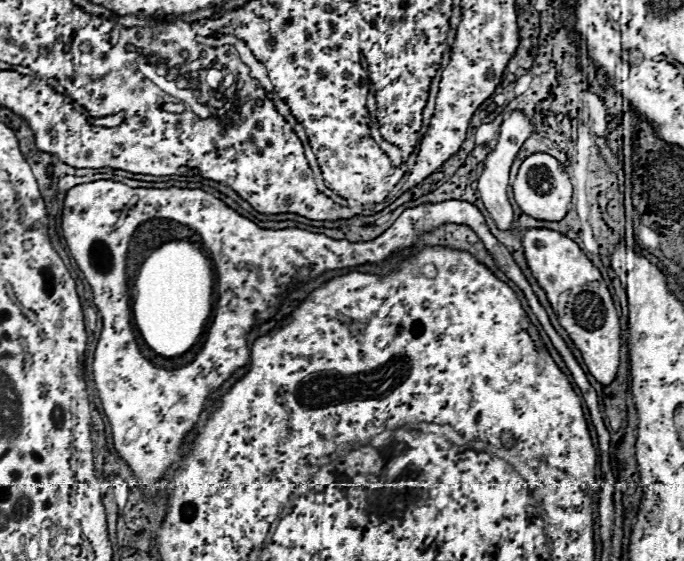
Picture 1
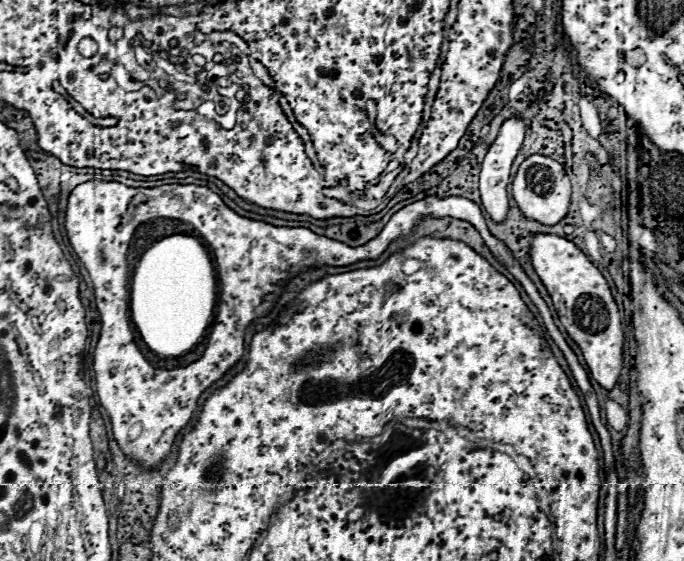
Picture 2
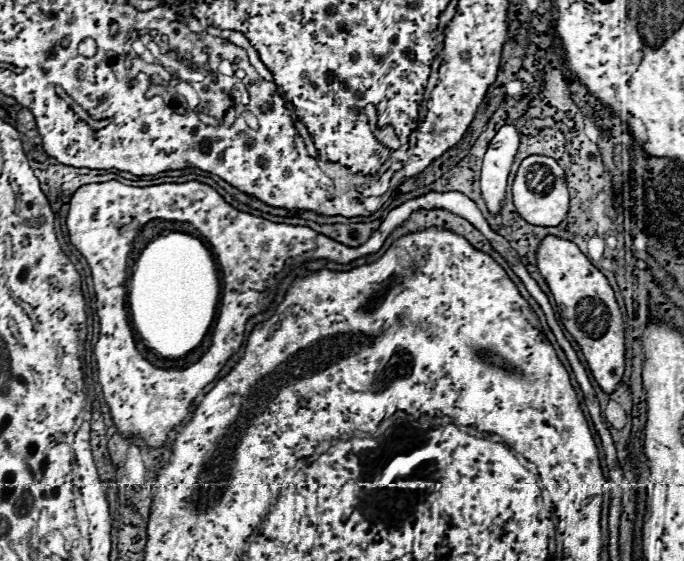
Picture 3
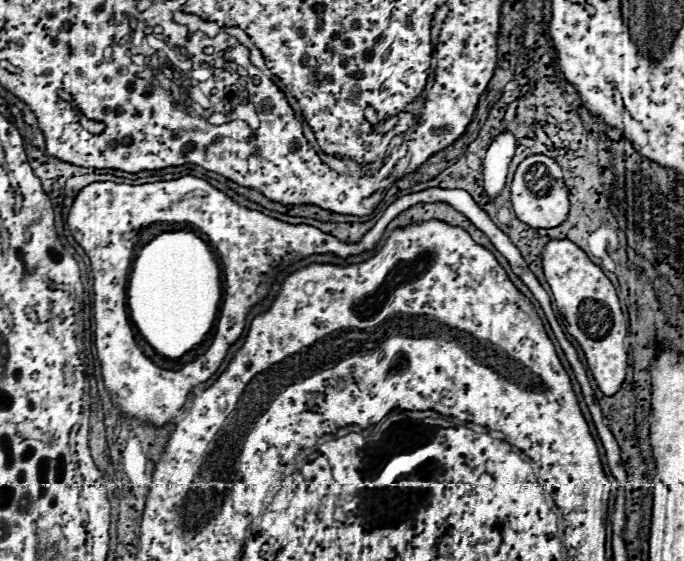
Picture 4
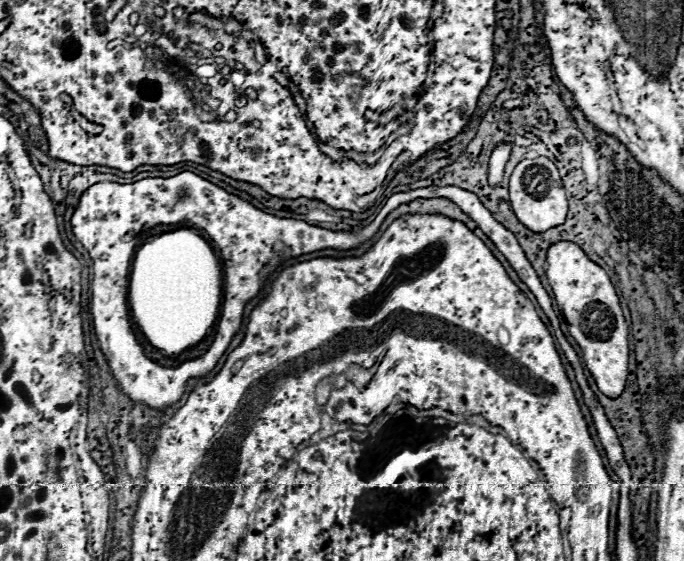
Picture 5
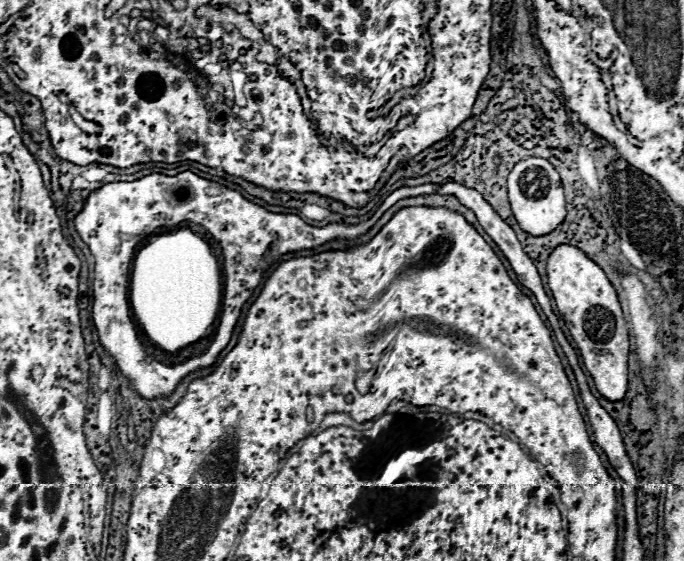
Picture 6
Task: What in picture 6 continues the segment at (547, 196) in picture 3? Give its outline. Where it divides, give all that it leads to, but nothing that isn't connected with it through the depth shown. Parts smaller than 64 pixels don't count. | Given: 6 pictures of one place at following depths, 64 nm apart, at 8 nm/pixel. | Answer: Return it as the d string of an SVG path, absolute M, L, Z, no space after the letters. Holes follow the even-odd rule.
M526 158L512 168L508 174L508 198L516 222L524 232L532 232L532 236L546 236L566 218L566 200L560 176L544 158Z

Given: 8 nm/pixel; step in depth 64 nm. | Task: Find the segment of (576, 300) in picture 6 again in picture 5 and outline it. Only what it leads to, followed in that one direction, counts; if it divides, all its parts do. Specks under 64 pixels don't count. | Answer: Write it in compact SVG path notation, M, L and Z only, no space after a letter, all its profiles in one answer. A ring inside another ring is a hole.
M556 242L550 246L546 276L568 324L568 332L582 348L584 364L596 380L598 390L608 398L618 398L624 392L628 376L628 326L610 278L574 242Z

